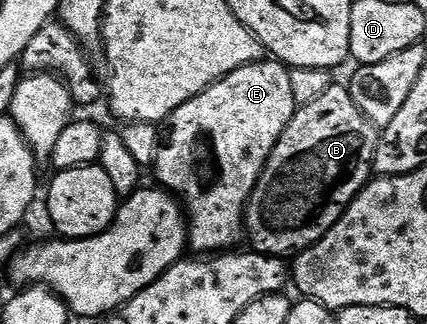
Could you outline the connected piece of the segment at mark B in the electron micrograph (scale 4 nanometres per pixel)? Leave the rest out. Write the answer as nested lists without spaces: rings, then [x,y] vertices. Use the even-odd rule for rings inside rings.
[[[333,85],[310,105],[299,108],[286,125],[282,137],[274,145],[248,199],[244,212],[246,239],[252,242],[251,250],[262,255],[292,257],[313,247],[337,223],[350,203],[368,186],[374,172],[372,162],[380,143],[378,128],[354,105],[347,86]]]

